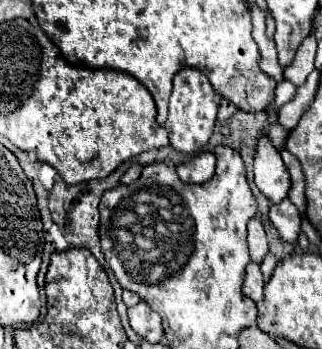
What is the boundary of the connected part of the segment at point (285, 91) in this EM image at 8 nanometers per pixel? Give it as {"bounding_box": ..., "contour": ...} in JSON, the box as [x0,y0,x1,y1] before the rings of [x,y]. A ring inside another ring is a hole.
{"bounding_box":[273,82,295,108],"contour":[[[279,82],[277,88],[275,88],[273,106],[275,106],[275,108],[281,108],[281,106],[283,106],[285,102],[289,102],[293,96],[295,96],[295,84],[291,84],[291,82]]]}

